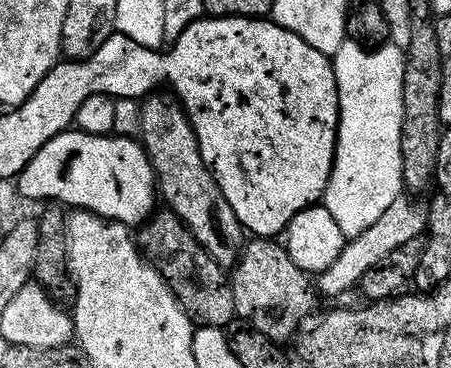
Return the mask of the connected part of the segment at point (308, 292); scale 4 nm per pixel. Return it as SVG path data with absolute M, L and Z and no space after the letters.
M252 237L238 251L229 281L235 317L243 318L249 326L258 333L263 333L271 342L286 344L285 342L290 343L296 337L300 327L316 313L317 290L312 279L311 282L307 279L310 278L308 271L293 264L286 245L279 243L278 246L277 243L278 241L269 238Z

